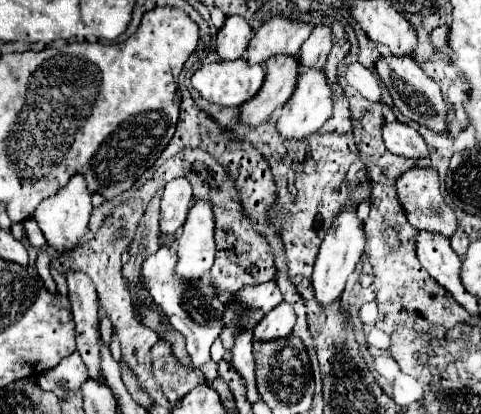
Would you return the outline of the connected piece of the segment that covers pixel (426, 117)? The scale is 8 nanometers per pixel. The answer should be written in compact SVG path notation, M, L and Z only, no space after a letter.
M378 57L376 59L376 73L380 77L380 81L384 83L384 87L388 89L394 107L408 117L410 121L416 121L420 125L426 125L434 131L444 131L446 127L446 105L440 93L440 87L426 77L426 73L420 69L420 65L412 59L412 57Z

